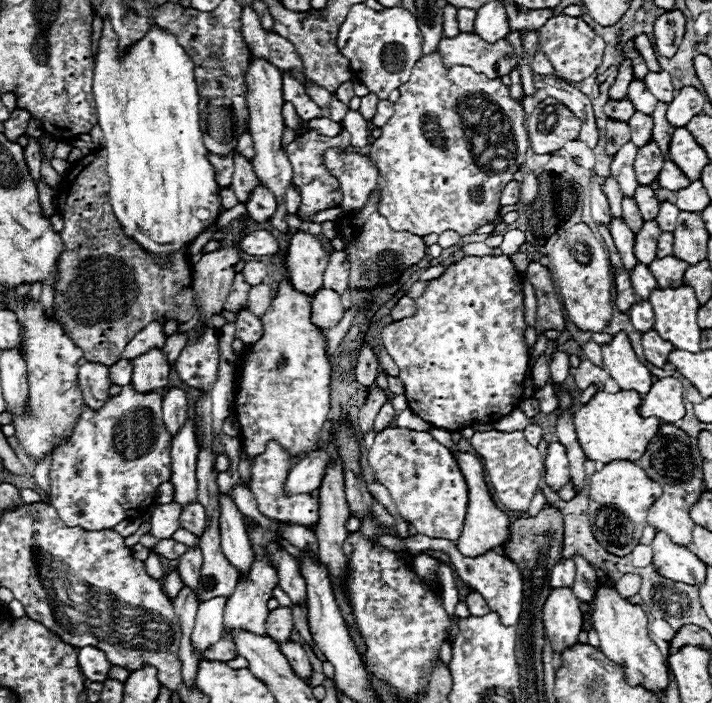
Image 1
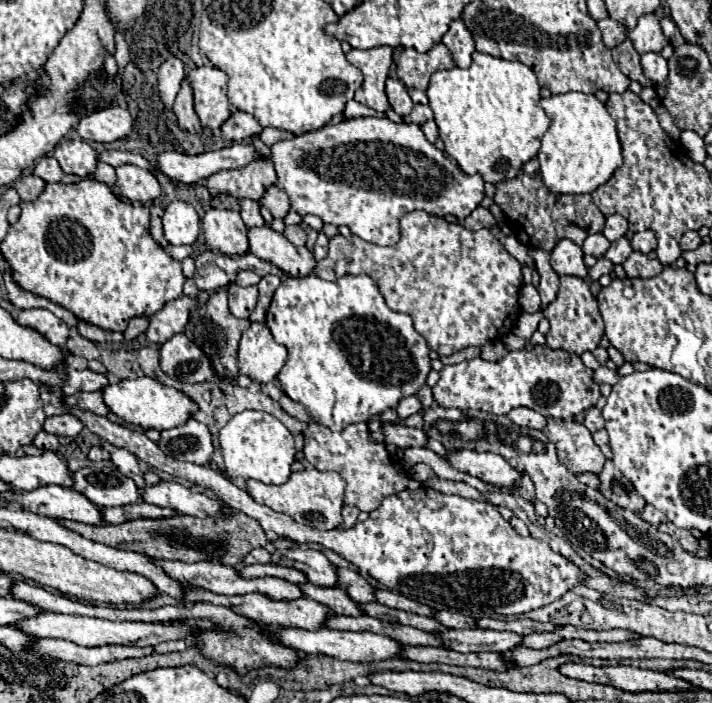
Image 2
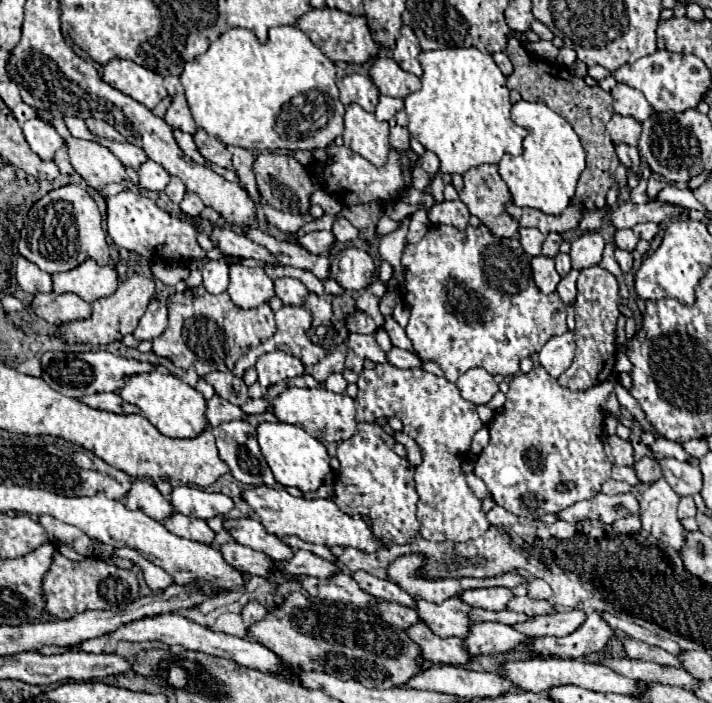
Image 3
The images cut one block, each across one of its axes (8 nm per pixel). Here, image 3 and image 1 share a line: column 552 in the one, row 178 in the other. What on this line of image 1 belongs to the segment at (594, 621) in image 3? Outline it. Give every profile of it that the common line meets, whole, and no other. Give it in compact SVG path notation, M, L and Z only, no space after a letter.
M650 140L646 146L638 148L638 154L636 154L636 160L634 160L634 172L636 172L636 180L640 186L648 186L652 184L660 170L662 170L662 164L664 164L664 156L658 148L658 144L654 140Z

